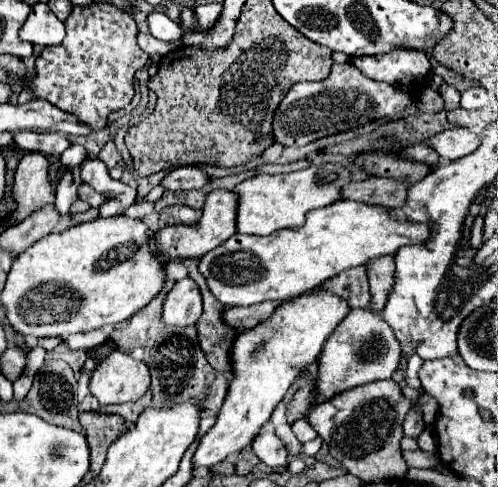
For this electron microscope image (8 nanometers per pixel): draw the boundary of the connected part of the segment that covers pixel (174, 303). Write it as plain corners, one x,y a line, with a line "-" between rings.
192,278
178,280
162,304
162,322
166,326
194,326
202,316
202,296

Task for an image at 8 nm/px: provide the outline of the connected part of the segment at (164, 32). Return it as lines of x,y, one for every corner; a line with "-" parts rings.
152,12
148,16
148,24
150,24
150,34
158,40
164,40
164,42
174,42
174,40
180,40
182,38
182,30
178,26
178,22
170,20
166,14
162,12

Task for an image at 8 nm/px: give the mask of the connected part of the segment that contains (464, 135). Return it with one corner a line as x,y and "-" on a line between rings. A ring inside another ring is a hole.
456,126
450,130
444,130
428,140
428,144
446,160
458,160
462,156
472,154
480,144
482,136
474,134
470,128

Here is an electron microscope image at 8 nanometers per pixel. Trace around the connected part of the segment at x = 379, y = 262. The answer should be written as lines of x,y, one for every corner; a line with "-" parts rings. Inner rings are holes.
380,256
366,264
370,290
372,290
372,310
382,312
386,296
392,290
392,278
394,278
394,256

